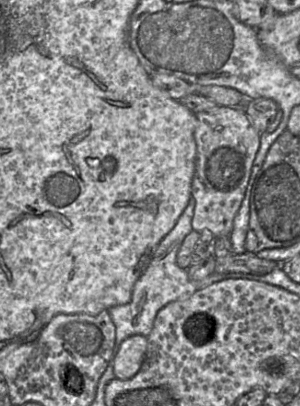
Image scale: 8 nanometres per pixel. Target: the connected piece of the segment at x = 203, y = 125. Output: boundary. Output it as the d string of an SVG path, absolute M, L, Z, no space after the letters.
M216 106L196 113L196 120L196 161L191 188L196 205L192 228L197 232L209 230L216 238L230 236L260 146L260 134L242 108Z

